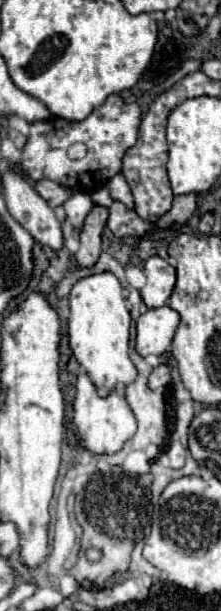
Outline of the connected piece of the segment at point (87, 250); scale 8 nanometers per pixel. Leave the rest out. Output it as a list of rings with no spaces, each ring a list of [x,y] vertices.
[[[95,205],[87,215],[85,225],[81,229],[81,247],[75,253],[75,265],[85,269],[93,267],[101,255],[101,231],[107,221],[107,207]]]

